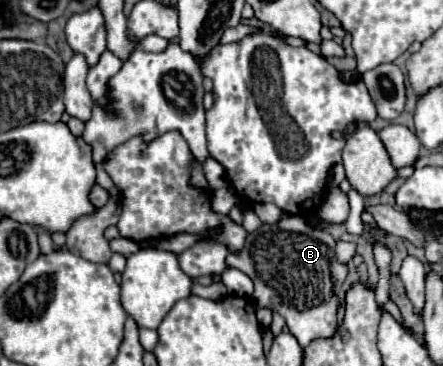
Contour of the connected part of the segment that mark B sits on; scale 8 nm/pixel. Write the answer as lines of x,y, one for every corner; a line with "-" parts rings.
284,215
278,223
250,233
242,255
228,255
226,267
236,267
254,281
254,305
280,313
300,347
306,349
314,339
334,337
338,329
336,313
348,267
336,261
334,245
336,241
324,229
314,229
300,215

